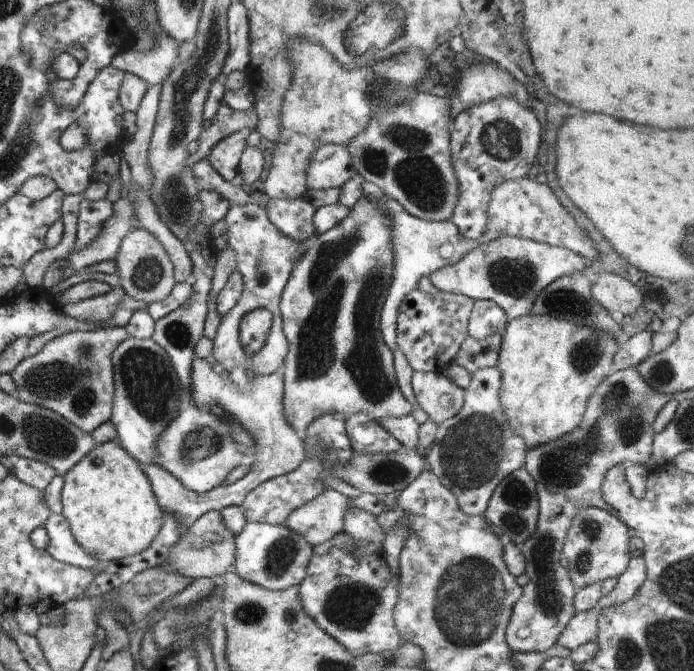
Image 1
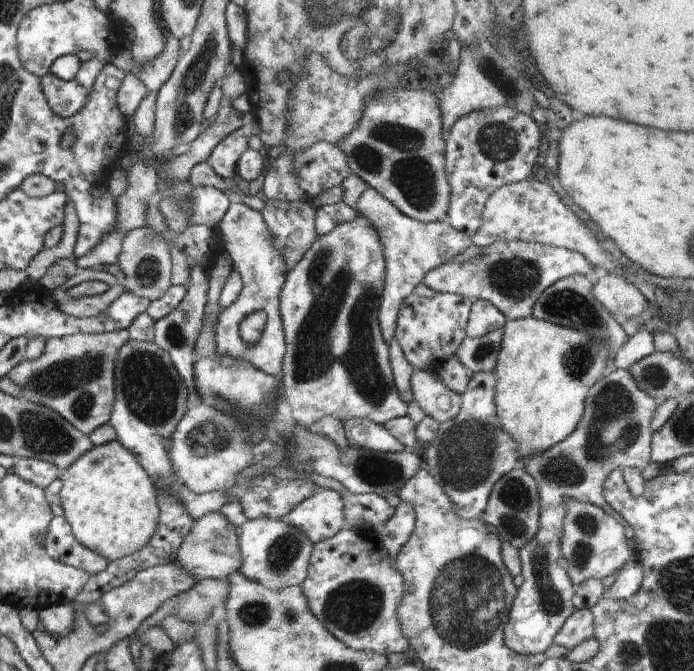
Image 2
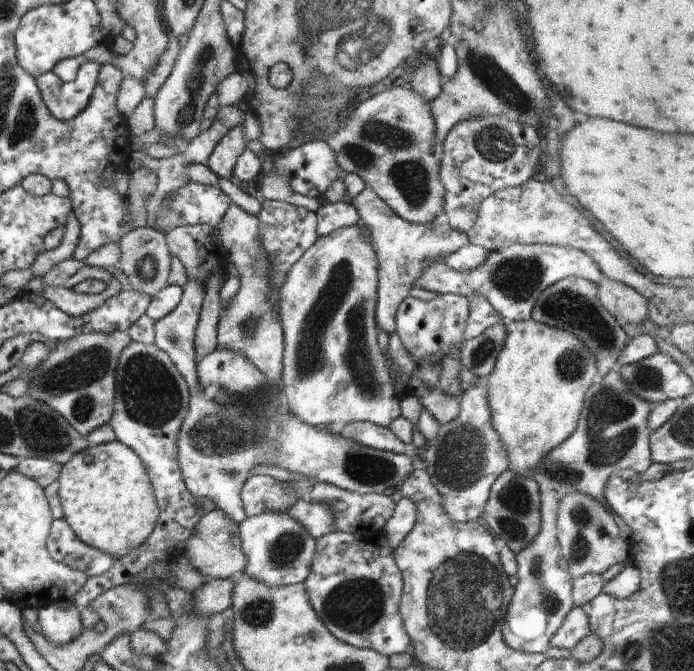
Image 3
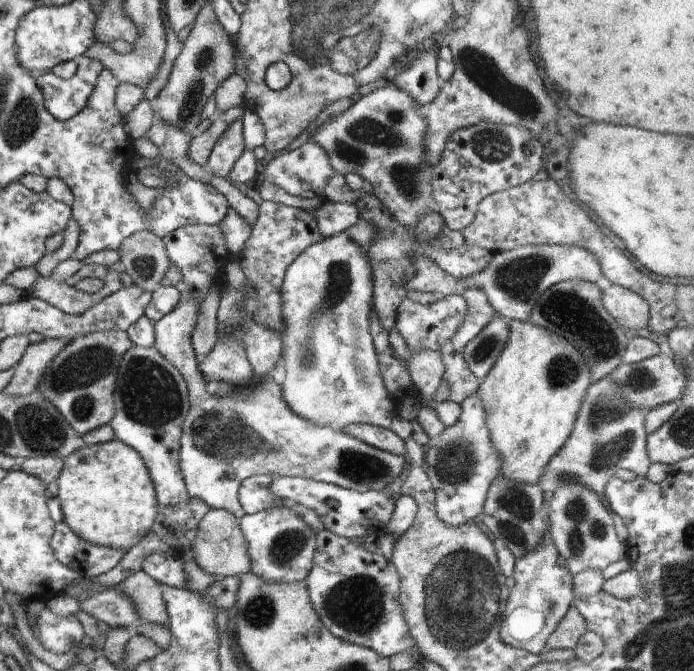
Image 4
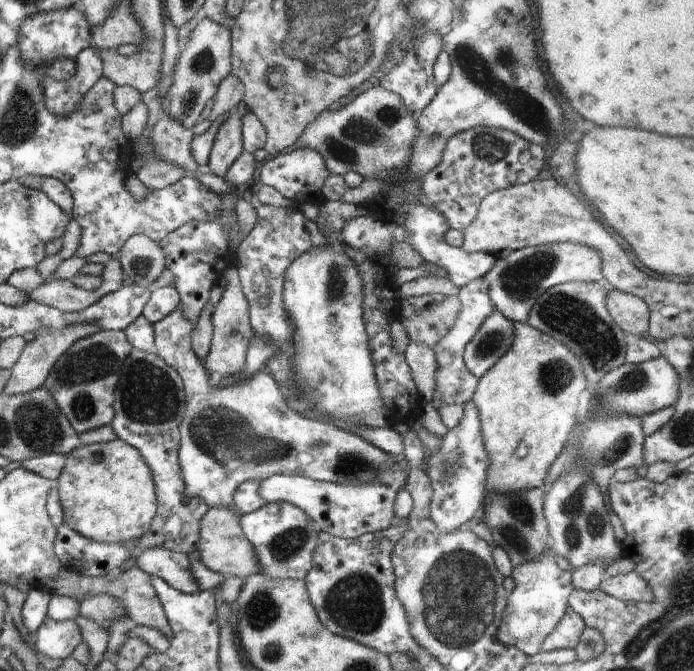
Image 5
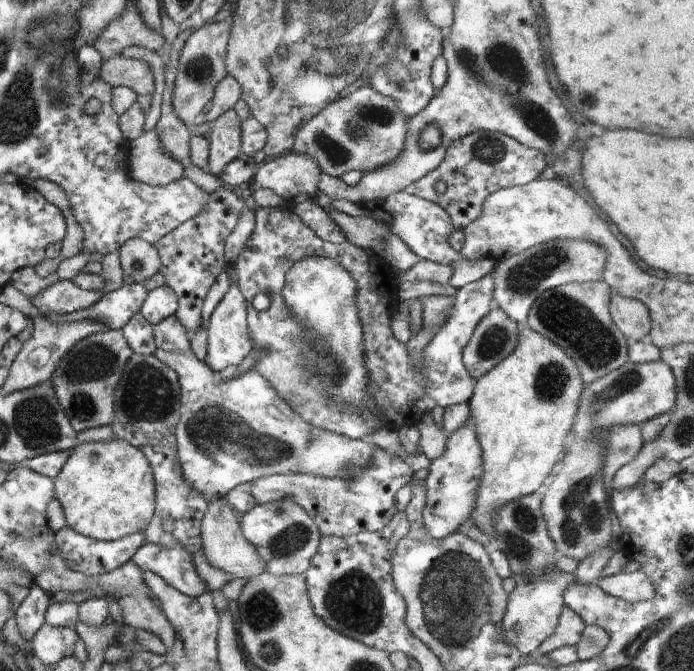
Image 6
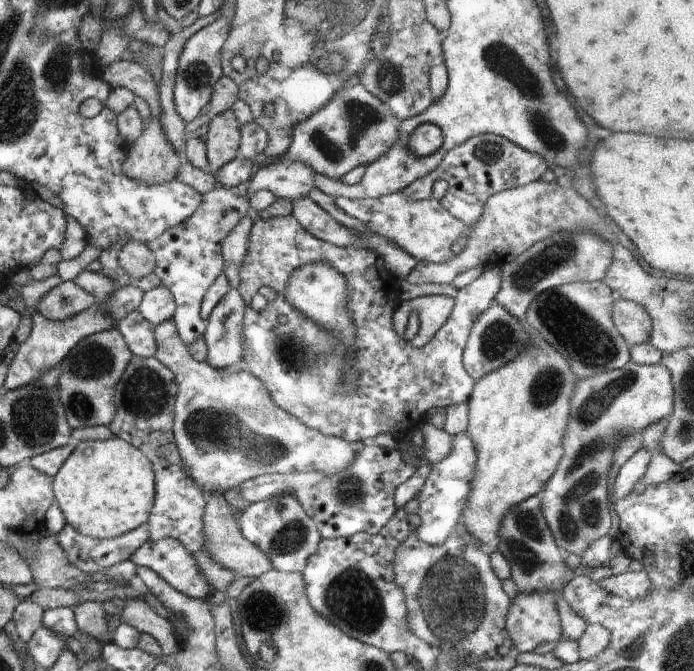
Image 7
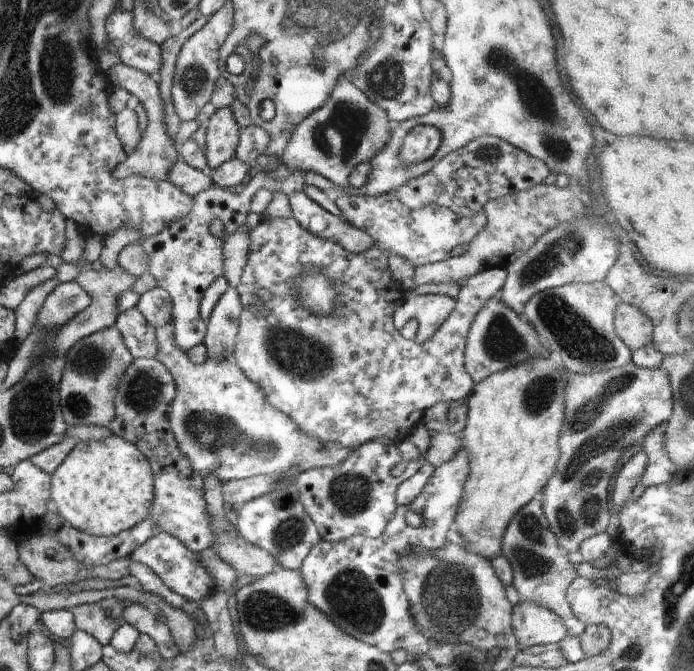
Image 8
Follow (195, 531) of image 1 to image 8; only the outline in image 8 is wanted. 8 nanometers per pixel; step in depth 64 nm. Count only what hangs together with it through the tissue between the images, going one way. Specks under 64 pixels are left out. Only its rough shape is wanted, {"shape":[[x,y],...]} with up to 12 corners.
{"shape":[[203,480],[218,556],[240,575],[279,568],[263,548],[228,521],[222,482]]}

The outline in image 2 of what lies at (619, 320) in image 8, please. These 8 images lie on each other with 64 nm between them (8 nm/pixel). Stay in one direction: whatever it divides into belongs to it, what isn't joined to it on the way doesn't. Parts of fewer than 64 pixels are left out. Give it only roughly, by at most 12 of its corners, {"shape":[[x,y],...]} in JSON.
{"shape":[[599,275],[593,295],[612,315],[638,316],[647,305],[634,283]]}

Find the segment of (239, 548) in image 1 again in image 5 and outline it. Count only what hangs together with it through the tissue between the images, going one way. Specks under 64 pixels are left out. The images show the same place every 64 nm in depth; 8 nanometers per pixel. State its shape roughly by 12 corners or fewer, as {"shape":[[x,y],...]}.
{"shape":[[300,508],[240,515],[261,574],[305,579],[319,530]]}

